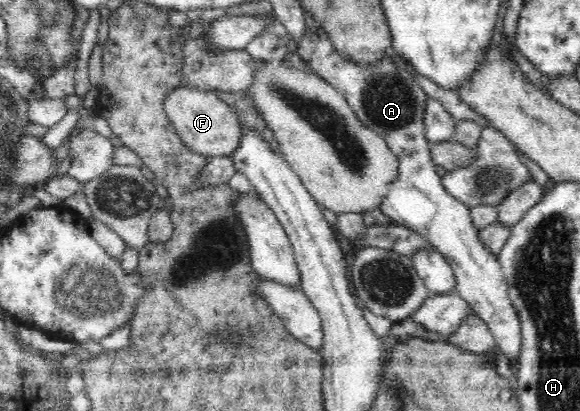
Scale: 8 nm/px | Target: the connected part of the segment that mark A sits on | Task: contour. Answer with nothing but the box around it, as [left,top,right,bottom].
[297,30,521,359]

